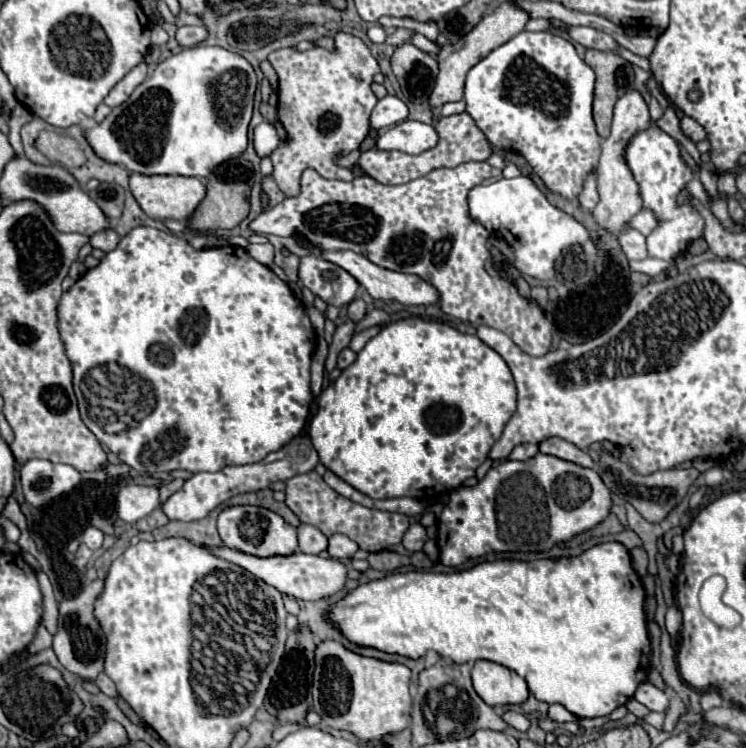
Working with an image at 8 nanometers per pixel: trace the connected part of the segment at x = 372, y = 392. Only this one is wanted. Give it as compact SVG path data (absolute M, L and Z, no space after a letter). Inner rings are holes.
M403 318L397 322L391 322L381 328L377 336L373 336L357 354L357 360L341 372L341 376L327 386L319 398L317 398L317 414L311 418L309 424L309 438L313 442L313 448L319 454L321 464L335 472L341 480L357 488L359 492L371 496L371 498L397 498L397 496L411 496L411 498L427 498L437 494L447 494L455 488L459 488L467 478L475 476L475 470L487 460L491 446L499 440L507 420L515 412L517 404L517 390L511 376L509 366L505 360L487 344L483 344L477 336L463 334L449 324L435 322L435 320L421 320L421 318Z

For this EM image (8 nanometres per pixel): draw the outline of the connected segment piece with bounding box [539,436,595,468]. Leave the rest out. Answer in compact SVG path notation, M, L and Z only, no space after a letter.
M557 436L549 438L549 440L543 440L539 444L539 452L543 454L553 454L553 456L559 456L563 460L569 460L569 462L575 462L579 466L585 466L585 468L593 468L593 458L587 454L587 450L581 450L577 448L575 444L569 444L567 440L561 440Z

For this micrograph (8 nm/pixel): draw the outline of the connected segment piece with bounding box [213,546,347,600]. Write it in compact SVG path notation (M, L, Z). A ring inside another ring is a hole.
M227 546L213 548L213 554L217 554L219 558L225 558L225 560L237 564L237 566L241 566L243 570L255 574L257 578L261 578L269 586L275 586L279 592L295 596L297 600L329 598L329 596L337 594L339 590L343 590L345 582L347 582L347 566L341 560L333 560L333 558L321 558L321 556L303 554L303 552L295 552L295 554L285 556L285 558L283 556L257 558L257 556L251 556L251 554L243 554L239 550L231 550Z

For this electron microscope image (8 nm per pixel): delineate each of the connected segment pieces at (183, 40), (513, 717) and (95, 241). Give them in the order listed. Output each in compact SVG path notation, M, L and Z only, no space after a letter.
M183 26L183 28L177 30L175 38L183 46L193 46L193 44L197 44L197 42L201 42L205 38L205 32L199 34L199 28L195 28L195 26L193 28L191 26Z
M516 711L507 712L507 714L503 714L503 720L508 725L511 725L515 729L526 732L527 728L529 728L529 720L522 713L518 713Z
M105 228L105 230L97 232L97 234L93 234L93 236L89 238L89 244L91 244L93 248L103 250L103 252L111 252L111 250L117 248L119 240L121 240L121 238L119 238L119 234L117 234L113 228Z

